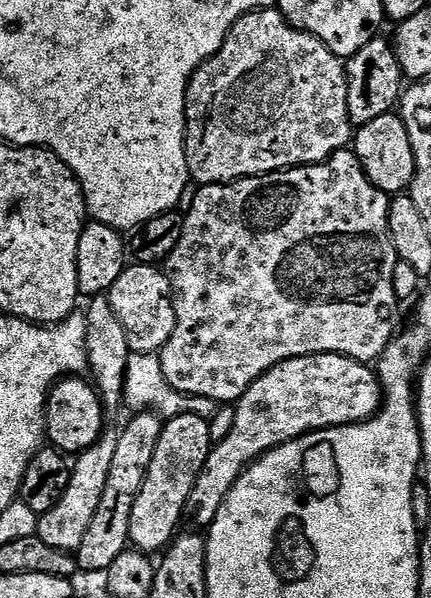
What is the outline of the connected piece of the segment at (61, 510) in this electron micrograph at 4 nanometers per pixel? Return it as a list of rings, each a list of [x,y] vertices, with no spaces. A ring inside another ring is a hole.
[[[104,432],[88,450],[84,450],[74,459],[65,496],[57,500],[57,508],[49,508],[49,512],[42,514],[39,519],[37,536],[45,540],[49,548],[68,552],[77,552],[81,548],[81,540],[85,540],[85,532],[89,532],[93,516],[97,516],[97,507],[100,506],[101,496],[105,492],[105,480],[109,480],[109,468],[113,464],[118,439],[118,433]]]

